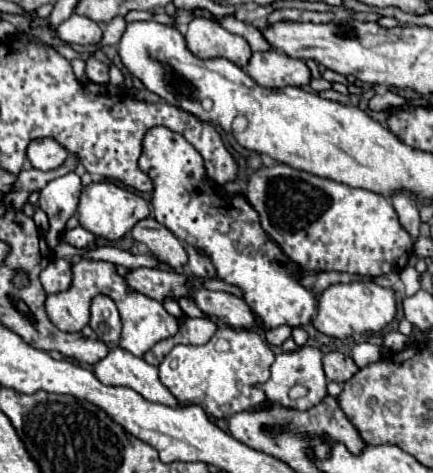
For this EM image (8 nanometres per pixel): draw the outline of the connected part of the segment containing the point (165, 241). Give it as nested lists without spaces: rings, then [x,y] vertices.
[[[146,218],[138,222],[132,228],[132,238],[136,242],[146,244],[152,256],[158,258],[158,262],[164,262],[174,270],[184,268],[188,262],[188,254],[182,242],[178,242],[178,238],[174,238],[174,234],[170,234],[170,230],[166,230],[154,218]]]

